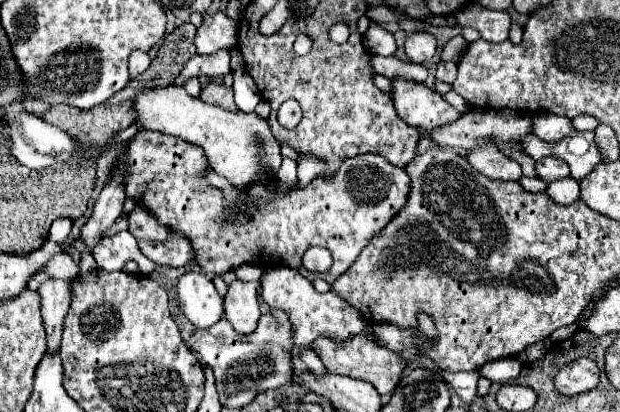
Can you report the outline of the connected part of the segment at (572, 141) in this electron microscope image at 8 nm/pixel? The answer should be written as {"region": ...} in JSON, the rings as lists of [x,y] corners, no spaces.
{"region":[[[594,132],[570,134],[570,136],[564,136],[560,142],[544,142],[538,136],[530,134],[530,138],[526,138],[522,148],[534,160],[542,160],[546,156],[562,158],[570,166],[572,178],[576,180],[582,180],[584,176],[588,176],[604,160],[602,152],[594,142]]]}

